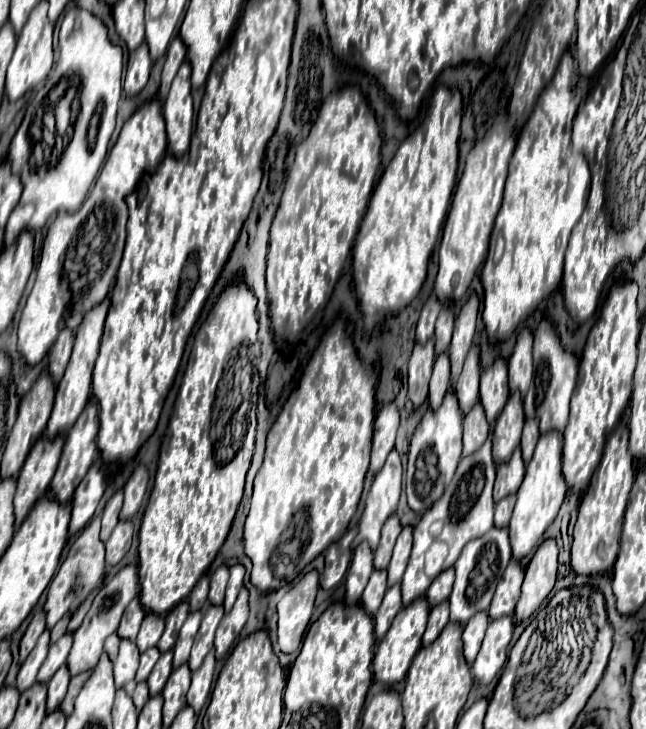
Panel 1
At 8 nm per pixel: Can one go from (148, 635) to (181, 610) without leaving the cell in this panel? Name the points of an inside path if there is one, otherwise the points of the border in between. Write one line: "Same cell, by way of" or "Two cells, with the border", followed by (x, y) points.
Two cells, with the border (156, 646), (159, 643), (159, 640), (161, 639), (161, 636), (164, 632), (164, 616)

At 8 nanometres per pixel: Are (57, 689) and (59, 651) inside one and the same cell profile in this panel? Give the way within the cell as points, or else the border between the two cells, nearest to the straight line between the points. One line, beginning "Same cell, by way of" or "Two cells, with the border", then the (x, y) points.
Two cells, with the border (47, 683), (49, 683), (49, 680), (55, 675), (55, 672), (57, 672), (57, 670), (59, 670), (61, 666), (66, 665)

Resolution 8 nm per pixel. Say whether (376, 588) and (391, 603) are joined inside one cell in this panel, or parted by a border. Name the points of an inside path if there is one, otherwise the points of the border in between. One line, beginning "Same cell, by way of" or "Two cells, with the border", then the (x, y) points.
Two cells, with the border (373, 616), (377, 613), (378, 607), (381, 605), (383, 596), (385, 595), (385, 592), (387, 591), (388, 587)

